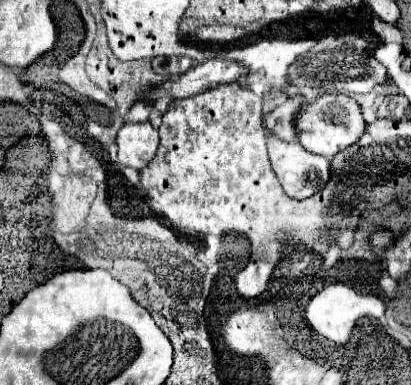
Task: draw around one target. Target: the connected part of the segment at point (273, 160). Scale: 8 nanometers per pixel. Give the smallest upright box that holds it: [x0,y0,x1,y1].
[268,138,330,200]

